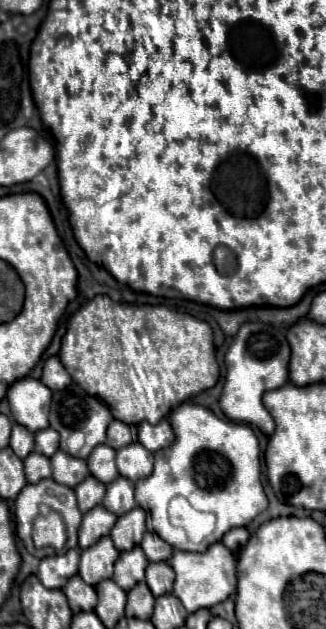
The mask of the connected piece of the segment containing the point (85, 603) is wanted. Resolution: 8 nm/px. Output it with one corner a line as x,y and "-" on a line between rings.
75,575
75,577
71,577
67,581
67,585
63,587
63,593
65,593
73,613
93,611
95,609
97,593
95,593
95,589
91,585
83,585
83,579
79,575

